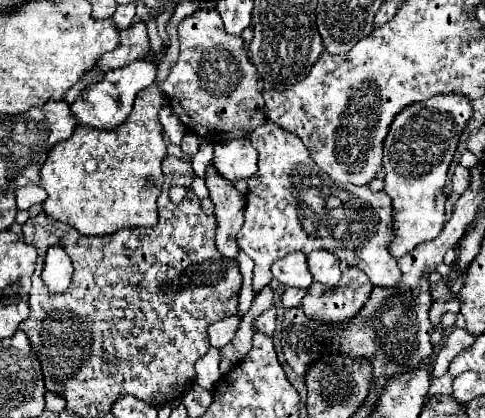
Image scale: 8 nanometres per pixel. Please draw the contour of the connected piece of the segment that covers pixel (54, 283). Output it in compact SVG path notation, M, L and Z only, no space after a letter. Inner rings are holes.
M52 246L46 254L46 266L42 272L42 280L52 292L64 292L72 282L72 262L62 248Z

